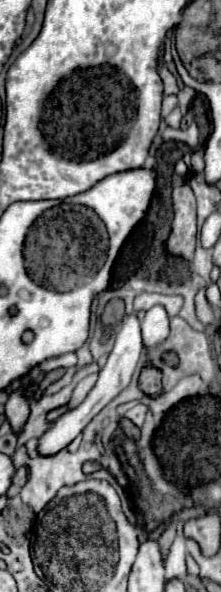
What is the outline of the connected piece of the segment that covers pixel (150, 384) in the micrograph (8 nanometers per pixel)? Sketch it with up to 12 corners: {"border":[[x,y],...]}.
{"border":[[151,360],[141,368],[139,388],[157,398],[163,394],[163,370]]}

